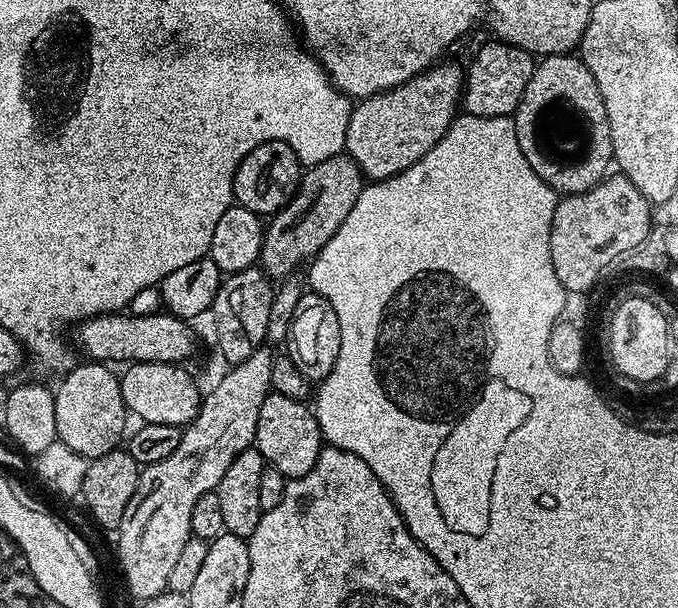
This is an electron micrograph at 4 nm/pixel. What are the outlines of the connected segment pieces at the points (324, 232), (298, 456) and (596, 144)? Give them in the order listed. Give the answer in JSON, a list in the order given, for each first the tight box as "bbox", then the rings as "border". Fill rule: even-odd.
[{"bbox":[260,153,366,280],"border":[[[340,153],[334,158],[328,158],[324,162],[311,165],[302,175],[300,185],[296,189],[295,195],[276,213],[271,215],[265,227],[263,238],[263,250],[260,252],[260,266],[267,275],[274,280],[282,280],[293,272],[300,264],[305,265],[308,261],[320,252],[322,246],[326,244],[337,233],[338,227],[342,226],[342,221],[350,214],[351,207],[354,206],[364,189],[366,178],[360,167],[353,162],[347,153]]]},{"bbox":[254,391,322,480],"border":[[[271,391],[262,403],[254,447],[262,454],[265,465],[281,472],[288,480],[304,476],[318,462],[322,447],[316,413],[305,401],[286,398]],[[308,407],[308,408],[307,408]]]},{"bbox":[514,55,614,196],"border":[[[579,55],[543,57],[536,64],[534,74],[530,74],[530,82],[526,82],[526,94],[522,94],[522,102],[515,110],[514,119],[518,146],[522,154],[526,154],[526,162],[530,162],[534,174],[538,174],[538,178],[542,178],[542,182],[549,184],[557,194],[573,196],[588,192],[609,175],[614,164],[610,122],[606,118],[606,106],[602,102],[598,82],[594,82],[594,74],[590,74]]]}]

